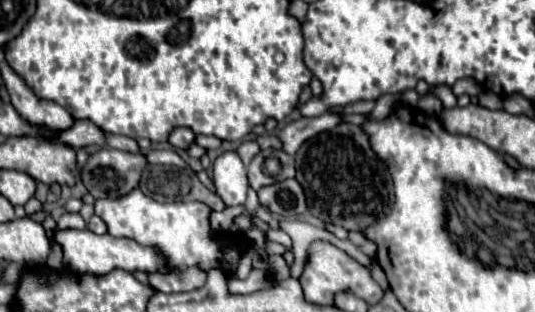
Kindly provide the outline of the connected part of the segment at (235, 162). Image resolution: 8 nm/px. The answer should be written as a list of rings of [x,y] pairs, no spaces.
[[[223,152],[213,162],[213,184],[227,206],[241,206],[245,202],[249,184],[247,172],[237,152]]]

